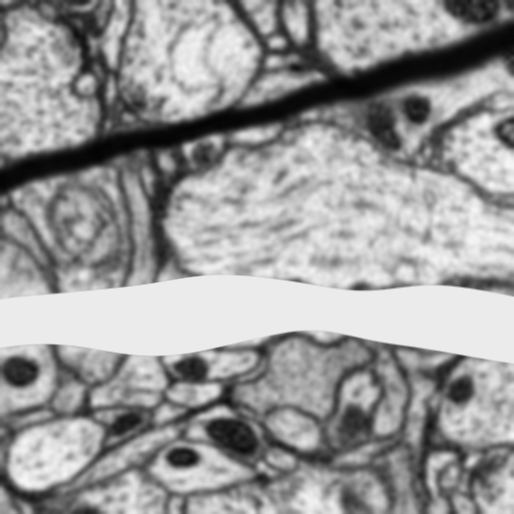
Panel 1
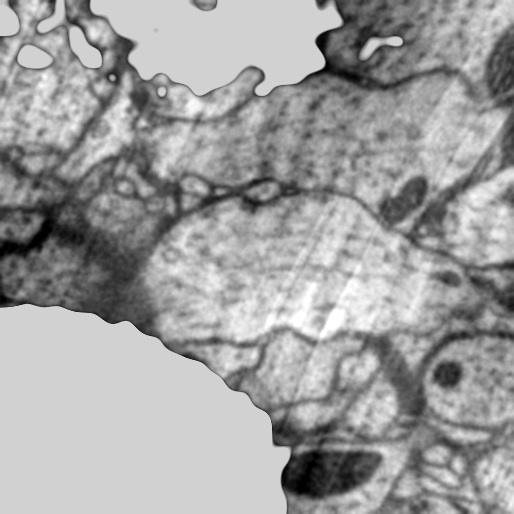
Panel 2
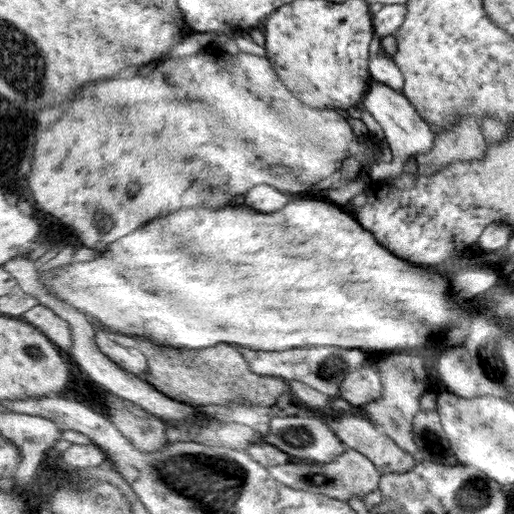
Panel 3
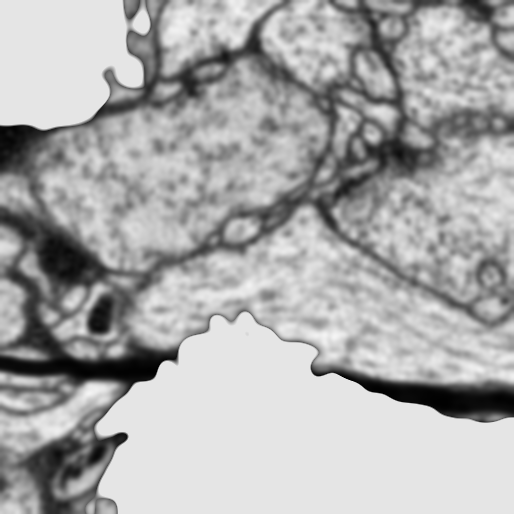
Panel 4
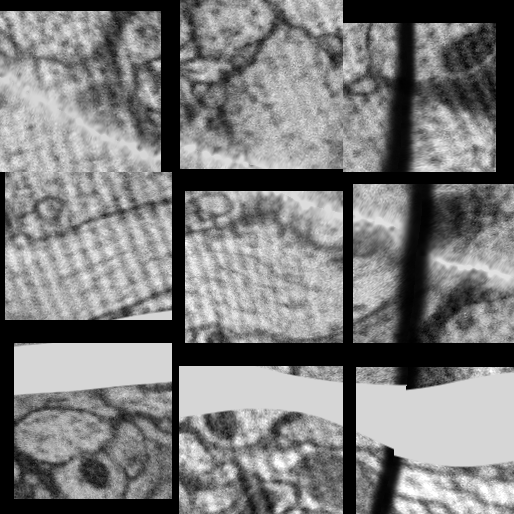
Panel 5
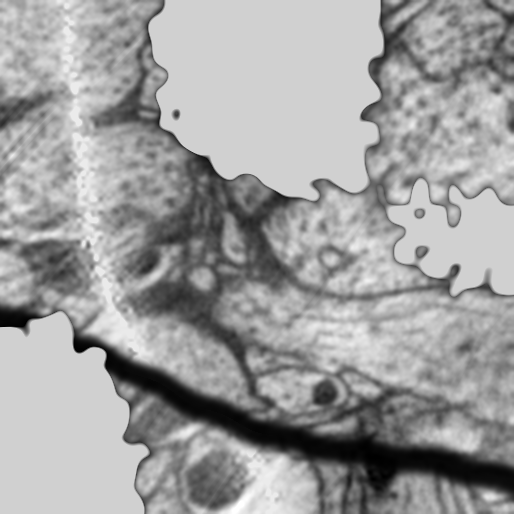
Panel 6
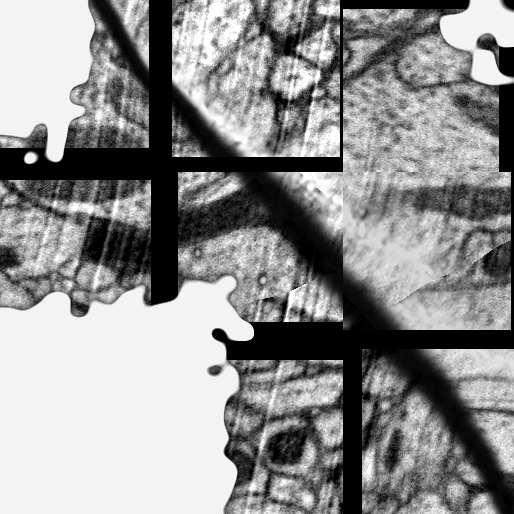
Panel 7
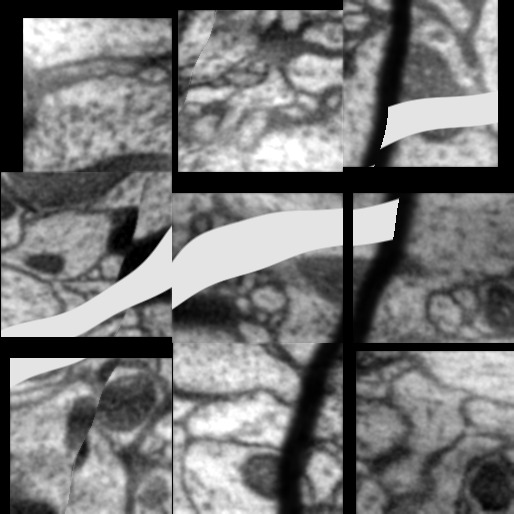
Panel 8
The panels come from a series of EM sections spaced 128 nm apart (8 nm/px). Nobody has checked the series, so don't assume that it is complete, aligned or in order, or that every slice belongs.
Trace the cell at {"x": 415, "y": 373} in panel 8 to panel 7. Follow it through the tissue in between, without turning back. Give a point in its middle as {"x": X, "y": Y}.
{"x": 416, "y": 436}

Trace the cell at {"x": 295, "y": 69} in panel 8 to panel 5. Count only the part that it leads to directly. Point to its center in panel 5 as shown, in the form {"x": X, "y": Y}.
{"x": 205, "y": 70}

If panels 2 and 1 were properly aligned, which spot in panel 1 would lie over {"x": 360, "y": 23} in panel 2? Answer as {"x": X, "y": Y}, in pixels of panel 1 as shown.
{"x": 355, "y": 28}

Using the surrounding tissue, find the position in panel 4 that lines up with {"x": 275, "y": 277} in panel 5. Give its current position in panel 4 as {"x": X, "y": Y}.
{"x": 271, "y": 290}

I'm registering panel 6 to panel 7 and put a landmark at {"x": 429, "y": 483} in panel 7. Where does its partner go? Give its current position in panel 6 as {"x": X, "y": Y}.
{"x": 423, "y": 499}

